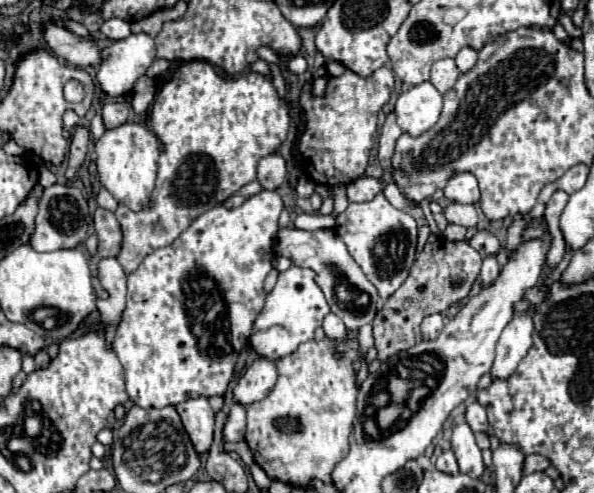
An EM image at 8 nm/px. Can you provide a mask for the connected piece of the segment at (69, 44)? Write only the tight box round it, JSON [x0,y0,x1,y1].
[42,21,100,67]

